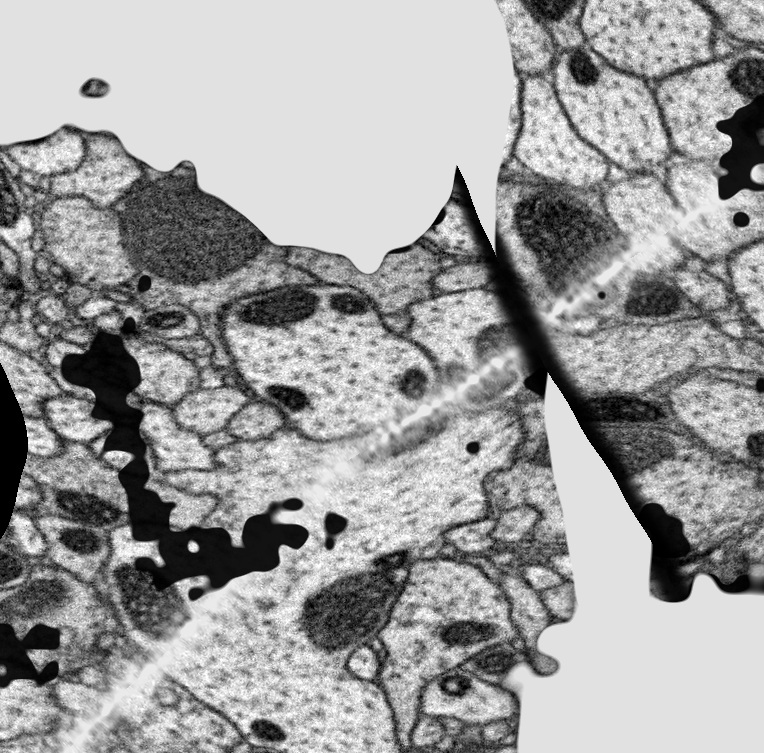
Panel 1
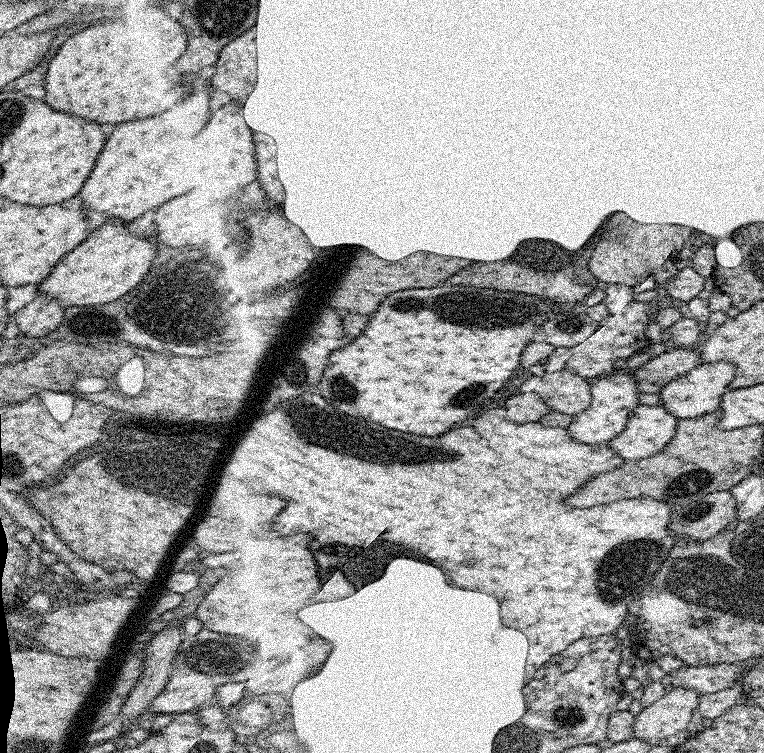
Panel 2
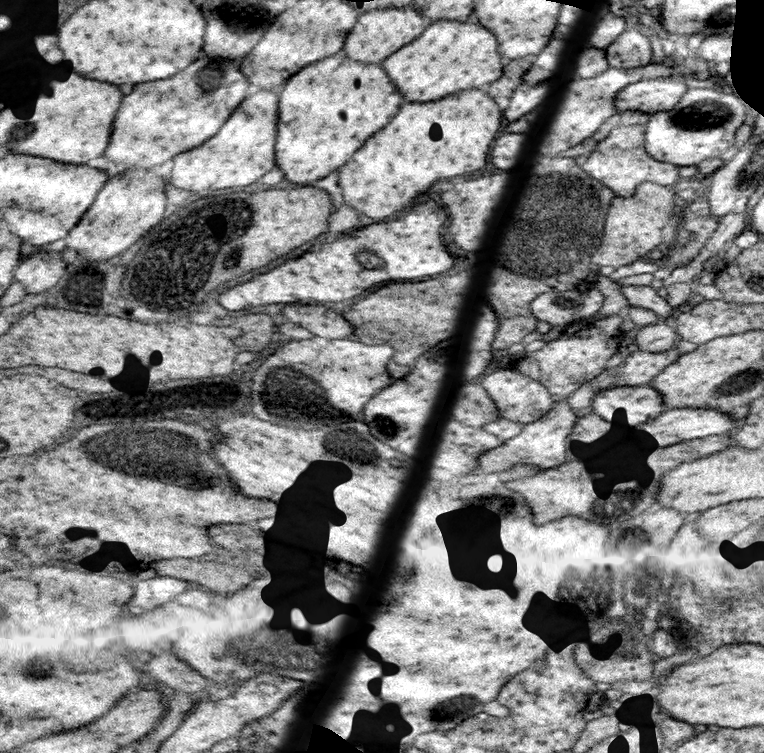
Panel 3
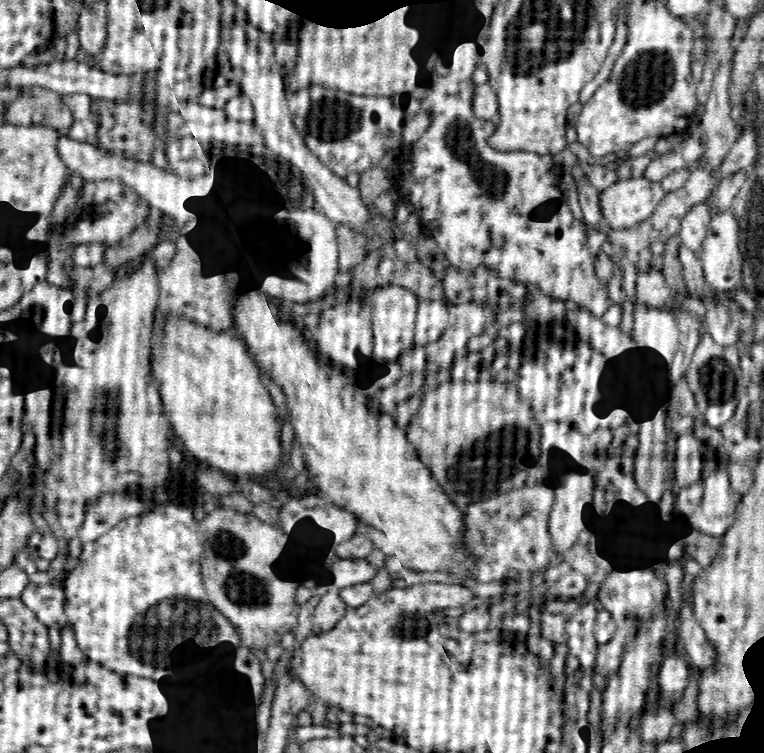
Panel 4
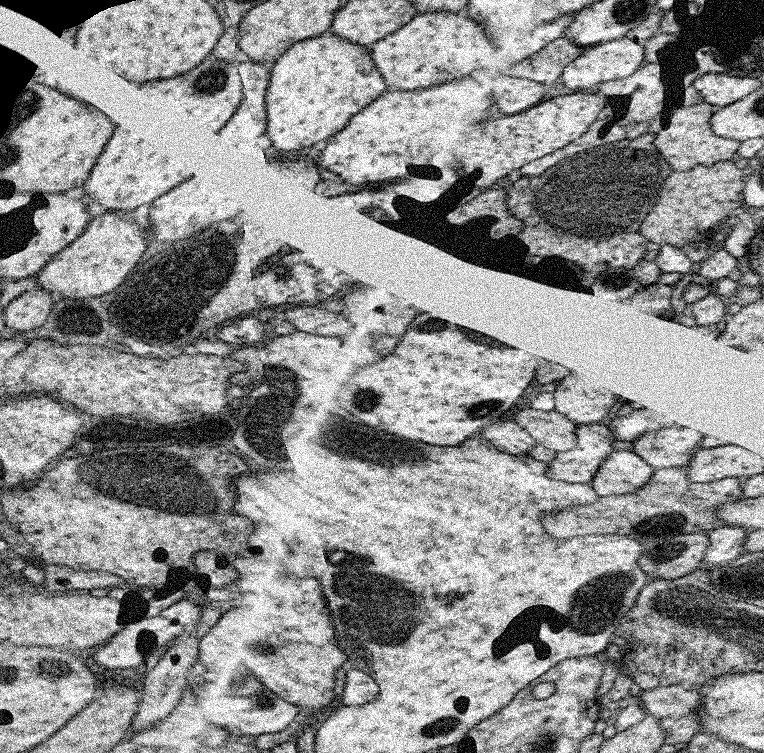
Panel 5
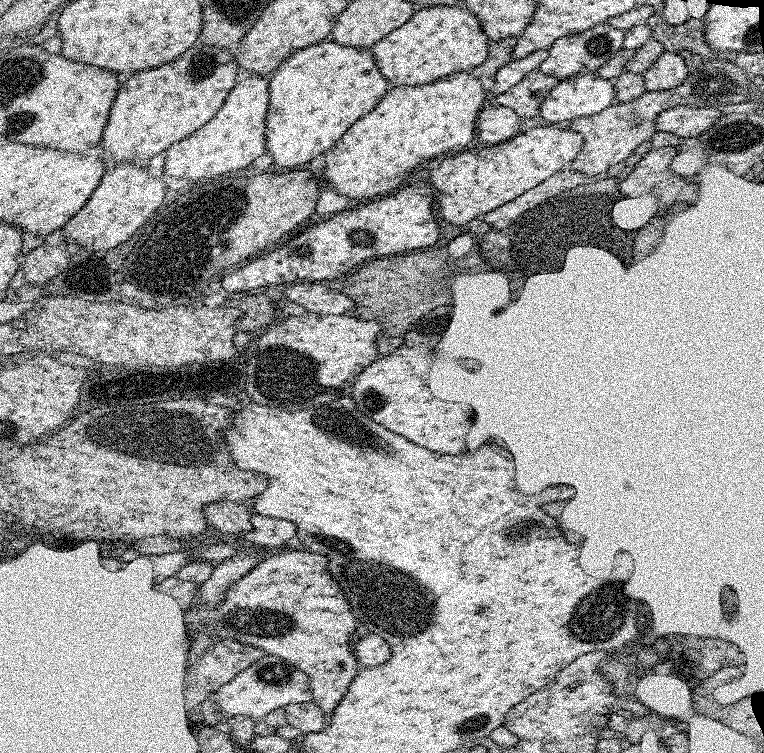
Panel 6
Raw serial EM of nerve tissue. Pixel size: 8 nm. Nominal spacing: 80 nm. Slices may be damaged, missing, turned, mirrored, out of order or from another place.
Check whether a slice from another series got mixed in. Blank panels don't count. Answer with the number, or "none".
4

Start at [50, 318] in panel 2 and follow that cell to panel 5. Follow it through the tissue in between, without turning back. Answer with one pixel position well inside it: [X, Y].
[31, 311]

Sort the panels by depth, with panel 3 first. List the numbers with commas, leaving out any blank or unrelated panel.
3, 6, 1, 5, 2

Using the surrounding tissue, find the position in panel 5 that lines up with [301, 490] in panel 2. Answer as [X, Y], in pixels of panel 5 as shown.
[315, 500]

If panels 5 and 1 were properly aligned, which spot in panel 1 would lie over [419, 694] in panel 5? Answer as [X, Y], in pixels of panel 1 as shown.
[292, 698]

